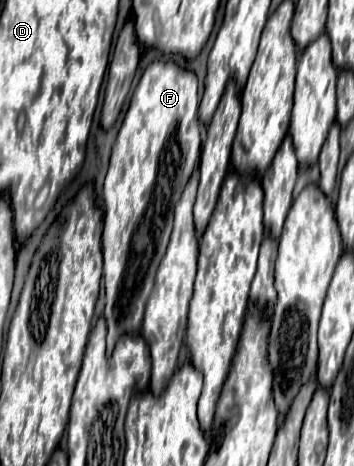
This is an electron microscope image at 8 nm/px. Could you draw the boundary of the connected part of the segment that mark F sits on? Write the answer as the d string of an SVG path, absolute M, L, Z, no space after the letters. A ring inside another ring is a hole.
M153 62L143 72L123 126L111 152L109 172L103 184L103 284L107 294L105 320L107 320L107 354L113 354L117 340L123 334L139 334L145 314L145 304L155 284L159 262L165 256L171 230L173 230L173 208L179 202L193 170L199 166L201 156L201 130L197 120L197 76L195 72L179 68L175 62Z

